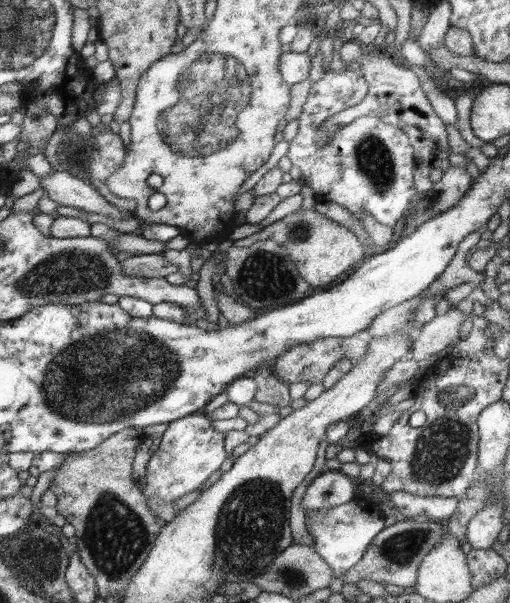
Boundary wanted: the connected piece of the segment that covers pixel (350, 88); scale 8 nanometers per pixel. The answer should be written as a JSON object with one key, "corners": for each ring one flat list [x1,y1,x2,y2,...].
{"corners":[[317,22,317,37,324,37,316,50,321,51,324,60,324,78,312,83,306,104,297,118,299,130,290,141,287,156,302,172,300,182,314,191,317,200,332,201,346,207,357,218,363,212,369,213,378,223,396,227,396,223,408,213,410,201,416,195,412,173,414,173,415,149,409,135,401,128,386,123,377,116,355,119,351,125,337,129,329,135,326,144,318,144,317,135,322,125,340,111,354,108,367,96,369,83,359,71,338,74,329,65,332,53,338,48,329,33,322,31]]}

